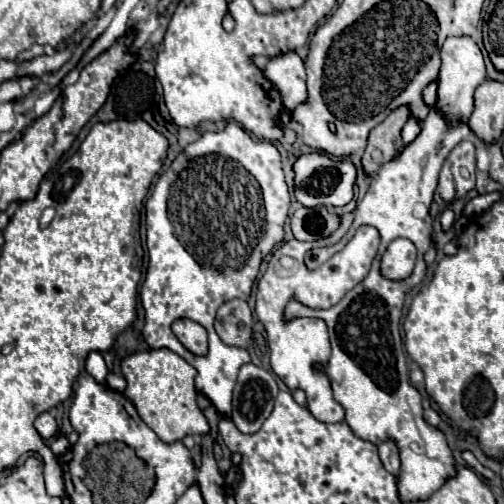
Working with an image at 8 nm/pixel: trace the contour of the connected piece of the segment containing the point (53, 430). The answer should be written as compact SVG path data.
M50 413L38 415L36 421L34 421L34 427L42 435L42 439L52 439L58 433L58 425L56 425L56 421L54 421L54 417Z

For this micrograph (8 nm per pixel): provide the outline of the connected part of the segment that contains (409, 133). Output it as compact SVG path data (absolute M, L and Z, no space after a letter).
M410 117L408 121L406 121L406 125L402 127L402 141L404 143L410 143L410 141L414 141L414 137L420 133L420 125L418 125L418 121L414 121L414 117Z

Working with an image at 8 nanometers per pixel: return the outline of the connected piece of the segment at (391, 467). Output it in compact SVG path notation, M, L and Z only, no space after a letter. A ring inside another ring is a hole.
M394 441L382 443L378 447L378 455L380 455L384 469L390 471L392 475L398 475L398 449L394 449Z

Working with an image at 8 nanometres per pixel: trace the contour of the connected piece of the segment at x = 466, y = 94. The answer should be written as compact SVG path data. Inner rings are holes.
M448 37L440 49L440 73L438 73L438 91L436 97L438 101L434 107L442 113L442 117L448 123L458 123L458 121L468 121L472 109L474 109L474 91L476 87L486 79L486 67L484 67L484 57L478 45L470 37Z

